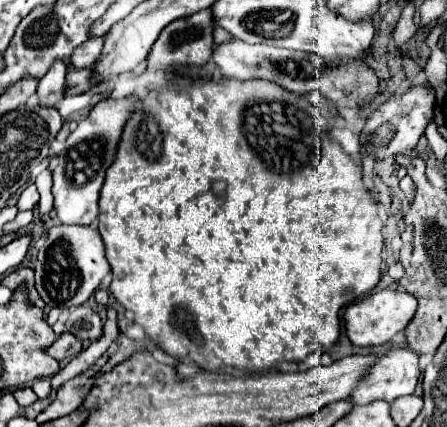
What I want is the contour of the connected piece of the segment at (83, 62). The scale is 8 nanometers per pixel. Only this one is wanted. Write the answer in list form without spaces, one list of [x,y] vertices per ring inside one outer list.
[[[104,35],[102,37],[90,37],[88,43],[82,43],[78,49],[76,49],[76,55],[74,55],[74,63],[76,67],[88,67],[92,65],[100,53],[102,53],[102,47],[104,47]]]

